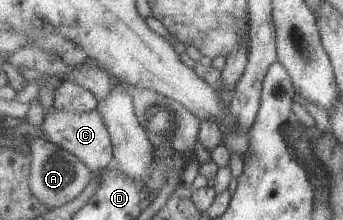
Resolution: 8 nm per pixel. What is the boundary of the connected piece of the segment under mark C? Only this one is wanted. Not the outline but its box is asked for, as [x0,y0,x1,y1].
[39,106,114,174]

